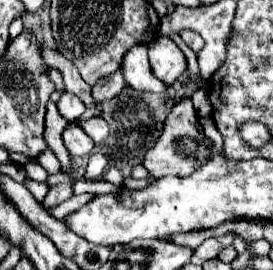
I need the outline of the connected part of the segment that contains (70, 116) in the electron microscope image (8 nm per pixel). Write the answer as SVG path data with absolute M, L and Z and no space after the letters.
M63 92L61 98L59 98L59 102L57 102L57 110L59 110L59 114L61 114L65 120L73 122L73 120L77 120L77 118L85 112L85 104L83 104L75 94Z

